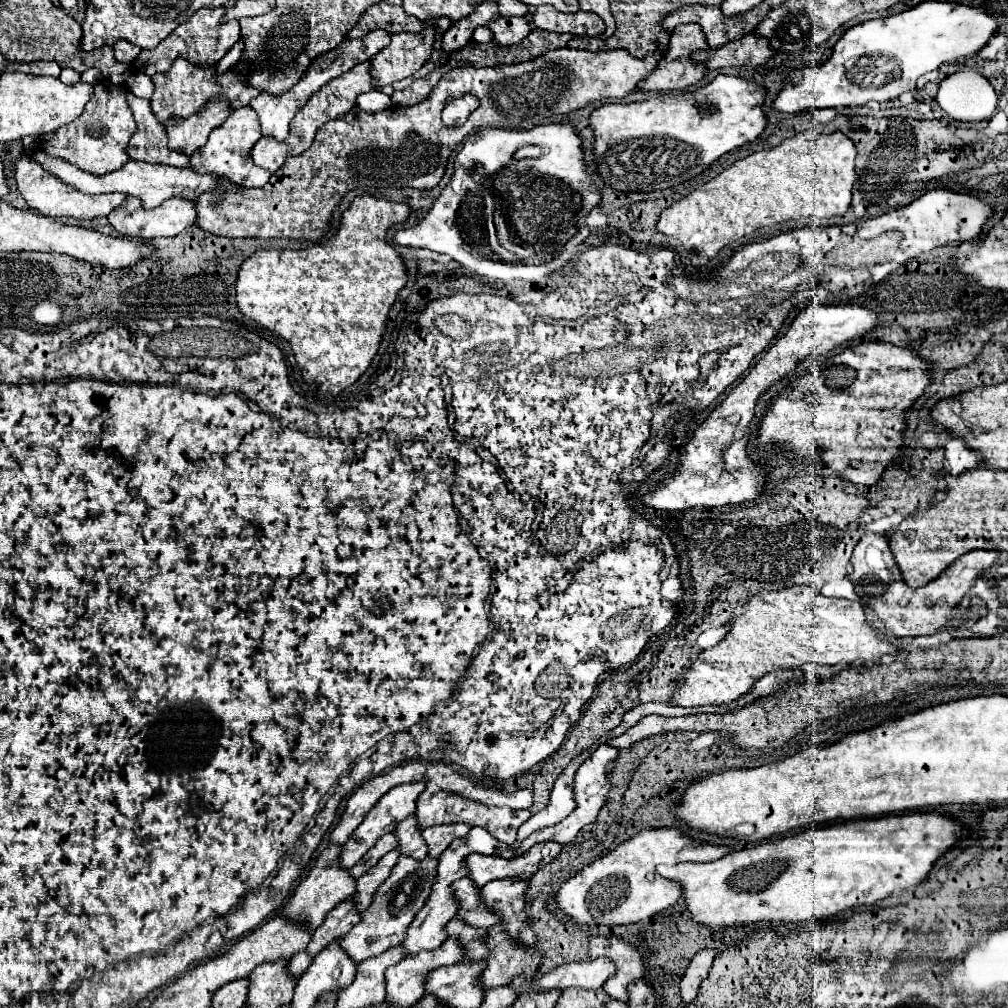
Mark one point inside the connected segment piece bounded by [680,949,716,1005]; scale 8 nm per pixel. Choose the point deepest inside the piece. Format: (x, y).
(699, 967)

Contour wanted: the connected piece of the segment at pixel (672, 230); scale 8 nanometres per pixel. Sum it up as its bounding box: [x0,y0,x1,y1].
[658,131,856,265]

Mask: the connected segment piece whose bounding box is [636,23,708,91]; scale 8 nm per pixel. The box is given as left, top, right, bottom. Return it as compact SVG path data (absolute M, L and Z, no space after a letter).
M696 23L678 25L670 35L670 45L668 45L666 55L660 59L654 73L650 73L640 83L642 87L636 87L636 91L682 91L684 87L696 85L704 77L704 71L706 71L702 65L698 65L690 59L690 53L696 49L708 49L708 43L706 43L706 37L704 37L700 25L696 25Z

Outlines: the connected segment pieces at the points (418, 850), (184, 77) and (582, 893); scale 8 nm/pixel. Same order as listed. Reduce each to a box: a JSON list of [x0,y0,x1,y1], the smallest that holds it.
[[394,815,426,859],[150,57,260,125],[556,827,700,925]]

